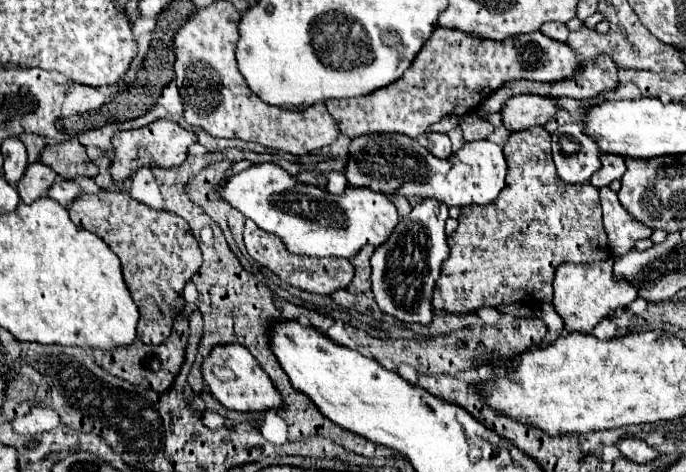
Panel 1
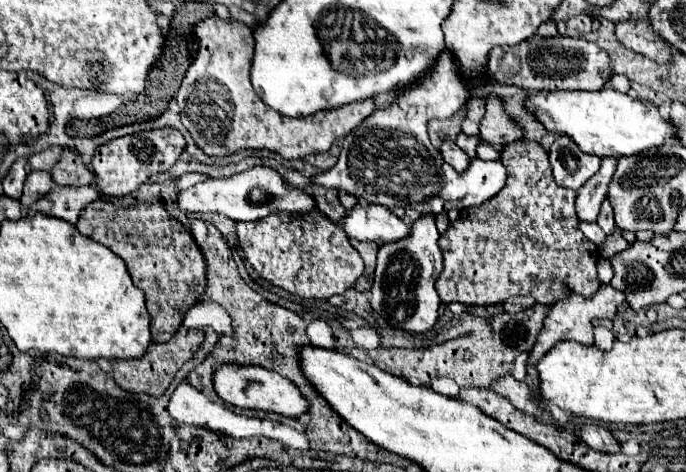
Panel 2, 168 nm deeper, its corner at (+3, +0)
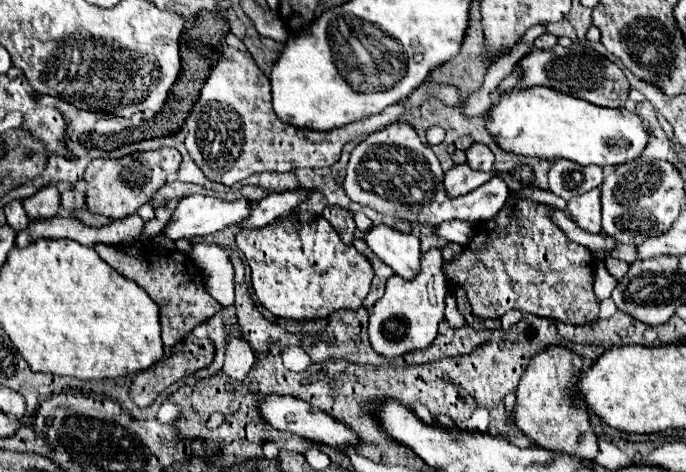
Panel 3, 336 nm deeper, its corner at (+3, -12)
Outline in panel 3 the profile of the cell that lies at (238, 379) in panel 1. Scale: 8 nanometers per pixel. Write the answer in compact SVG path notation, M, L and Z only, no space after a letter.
M263 396L263 400L259 400L259 416L263 416L263 420L267 420L267 424L273 426L275 430L291 432L291 434L297 434L297 436L313 440L313 442L329 444L333 448L355 446L359 440L359 436L355 432L351 432L347 426L333 420L329 414L321 412L319 408L307 404L305 400L299 400L297 396Z

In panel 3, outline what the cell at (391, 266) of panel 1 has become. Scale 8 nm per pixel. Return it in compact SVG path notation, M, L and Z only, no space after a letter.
M429 248L421 256L421 272L419 276L415 276L415 280L403 280L397 274L387 280L385 294L375 302L373 312L369 316L369 340L379 354L393 358L411 350L431 346L437 336L439 322L443 320L447 296L447 282L441 272L441 264L441 250Z

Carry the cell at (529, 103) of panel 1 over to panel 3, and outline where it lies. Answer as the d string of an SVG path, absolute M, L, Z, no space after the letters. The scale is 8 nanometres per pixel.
M475 142L475 144L467 150L467 164L469 164L473 170L491 172L493 162L495 162L493 152L491 152L485 144L481 144L481 142Z

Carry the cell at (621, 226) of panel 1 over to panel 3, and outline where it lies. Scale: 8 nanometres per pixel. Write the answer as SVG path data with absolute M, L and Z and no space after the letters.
M611 256L605 260L605 266L611 272L611 276L615 276L617 280L621 280L625 276L627 268L629 268L629 264L625 260L617 260L617 258L611 258Z

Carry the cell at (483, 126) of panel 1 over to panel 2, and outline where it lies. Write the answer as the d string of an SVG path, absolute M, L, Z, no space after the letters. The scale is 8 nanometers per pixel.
M459 134L455 144L469 156L469 158L477 158L477 144L479 144L479 138L477 136L467 136L467 134Z

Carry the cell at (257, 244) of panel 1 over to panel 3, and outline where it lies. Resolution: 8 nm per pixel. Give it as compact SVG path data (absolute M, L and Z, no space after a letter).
M293 212L263 228L243 228L237 232L237 246L251 268L257 300L281 318L327 318L341 308L357 310L371 286L369 260L345 246L319 214Z

